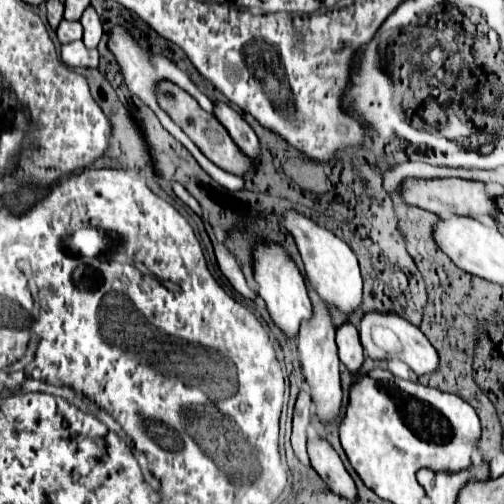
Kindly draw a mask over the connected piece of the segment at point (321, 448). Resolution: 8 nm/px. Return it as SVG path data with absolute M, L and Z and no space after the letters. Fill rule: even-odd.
M315 437L307 441L307 453L311 459L311 467L323 477L323 481L335 491L341 493L343 497L357 497L355 491L355 483L351 479L351 475L347 473L341 457L337 455L337 451L333 449L333 445L323 439L323 437Z

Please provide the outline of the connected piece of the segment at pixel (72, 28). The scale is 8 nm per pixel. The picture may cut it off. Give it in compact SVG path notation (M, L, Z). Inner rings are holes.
M61 21L61 25L57 27L57 37L59 41L65 45L65 43L71 43L71 41L77 41L83 37L83 27L79 21Z

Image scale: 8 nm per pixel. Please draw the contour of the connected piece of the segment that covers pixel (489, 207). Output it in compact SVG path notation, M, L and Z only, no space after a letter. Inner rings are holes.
M407 179L401 185L401 199L407 205L417 205L425 211L431 211L439 217L451 215L471 215L471 217L491 217L491 211L497 211L493 205L493 197L485 193L483 183L465 181L465 179Z

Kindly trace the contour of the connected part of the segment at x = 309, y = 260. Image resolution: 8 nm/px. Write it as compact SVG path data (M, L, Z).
M287 209L283 213L283 225L285 225L287 233L291 233L297 243L297 249L299 249L303 263L305 263L307 279L313 283L315 291L329 305L339 307L341 313L347 317L353 309L357 309L361 305L361 293L363 293L363 281L361 281L355 253L337 235L333 235L331 231L317 225L313 219L309 219L307 215L303 215L295 209Z

